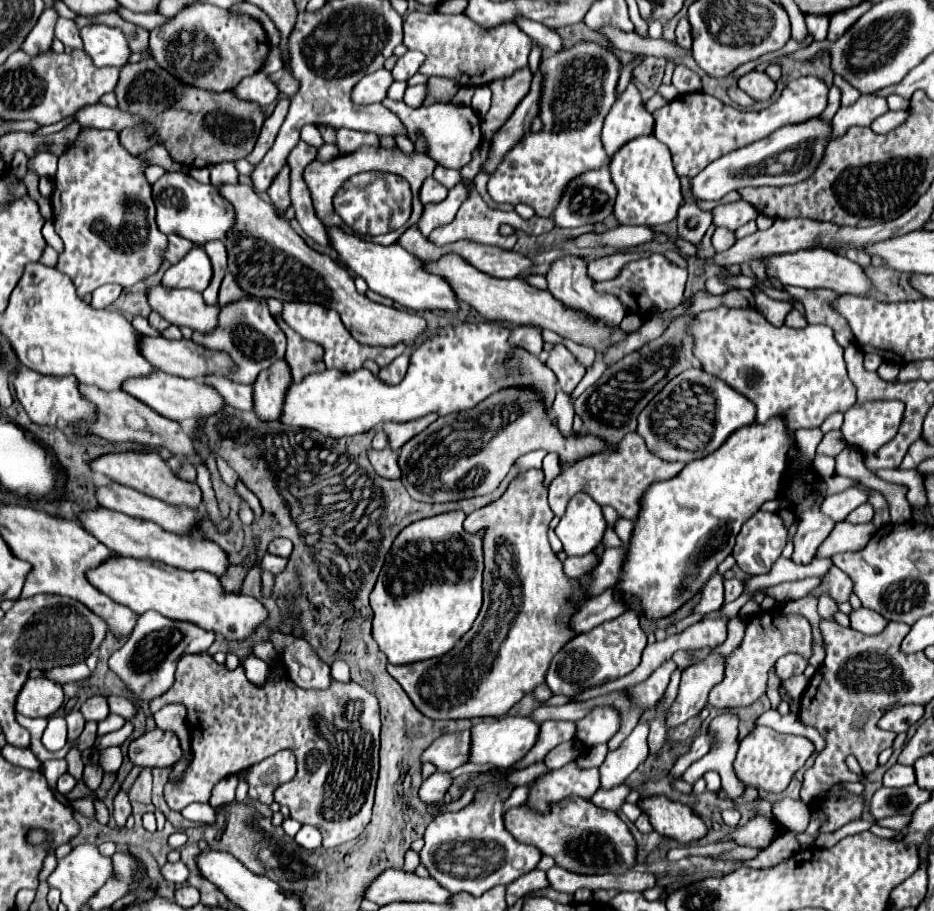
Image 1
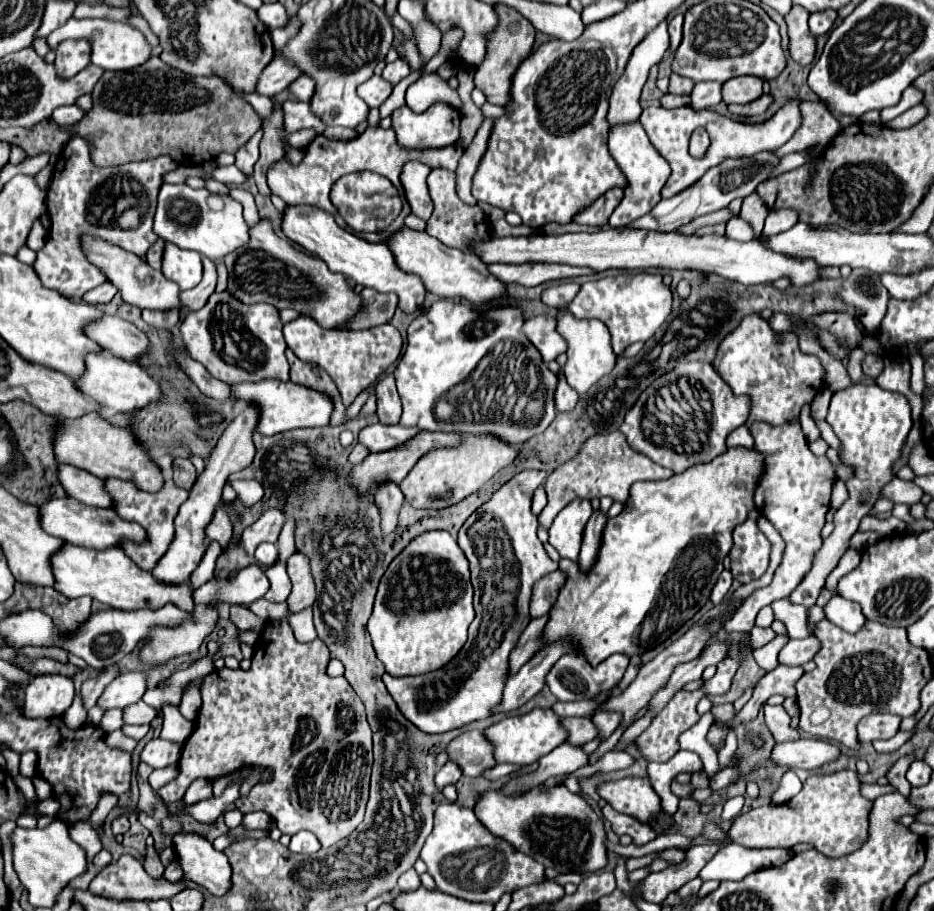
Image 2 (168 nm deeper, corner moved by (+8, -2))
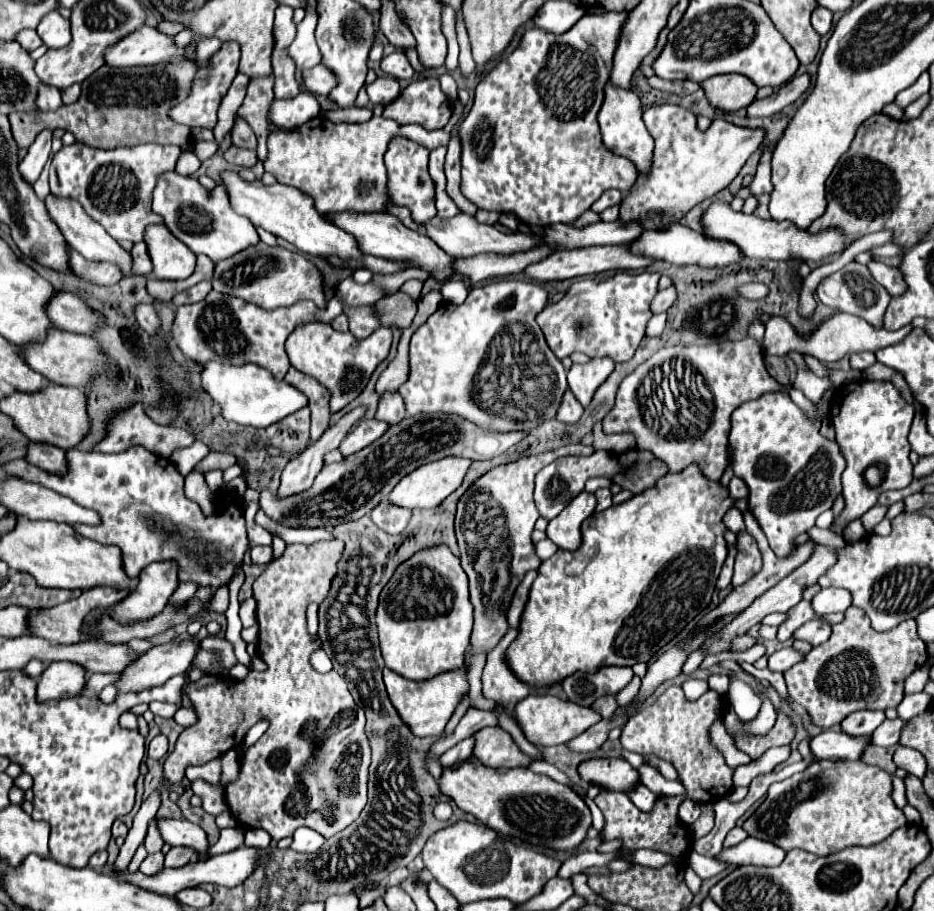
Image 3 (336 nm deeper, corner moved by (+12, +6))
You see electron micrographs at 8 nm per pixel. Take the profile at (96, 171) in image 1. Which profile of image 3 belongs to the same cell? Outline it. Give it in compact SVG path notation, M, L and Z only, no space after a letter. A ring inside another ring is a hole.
M80 141L62 147L50 165L50 191L54 197L68 197L82 203L84 211L98 221L116 241L142 241L146 227L162 223L162 217L152 211L152 191L156 177L164 171L174 171L178 155L182 151L194 151L194 141L186 147L162 147L162 145L136 145L118 147L112 151L92 149ZM110 169L110 181L98 181L96 175Z

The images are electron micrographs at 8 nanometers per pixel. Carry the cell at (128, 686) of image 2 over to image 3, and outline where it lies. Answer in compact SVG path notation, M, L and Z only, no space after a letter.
M188 639L182 643L164 643L148 649L136 661L132 661L114 683L116 691L144 691L150 687L164 685L170 677L184 673L196 653L196 641Z

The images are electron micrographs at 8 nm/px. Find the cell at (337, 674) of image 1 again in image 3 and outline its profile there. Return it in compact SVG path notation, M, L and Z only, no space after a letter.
M318 649L318 651L312 655L310 663L312 663L312 667L314 667L316 671L320 671L320 673L328 673L328 671L332 669L332 661L330 661L330 657L328 657L322 649Z

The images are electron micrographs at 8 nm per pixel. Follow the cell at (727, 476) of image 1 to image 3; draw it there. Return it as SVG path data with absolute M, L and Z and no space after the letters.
M688 465L688 469L682 469L680 473L666 473L664 477L660 477L660 481L656 481L656 485L652 489L644 489L644 493L634 495L632 499L628 499L624 505L612 505L606 511L600 511L592 517L588 517L582 523L582 543L576 551L556 551L548 561L544 561L538 567L538 577L532 583L530 589L530 599L526 603L526 609L522 613L522 621L520 621L520 633L516 637L516 641L508 647L506 659L510 669L516 673L518 679L522 679L528 685L538 685L538 687L546 687L552 683L560 683L566 675L572 675L574 671L586 671L586 673L596 673L600 667L604 665L620 665L620 667L632 667L636 661L650 661L652 655L664 647L668 641L672 641L696 615L700 615L712 601L712 593L716 589L716 579L720 575L720 569L724 565L726 559L726 541L724 541L724 533L728 531L724 525L724 515L728 513L728 509L734 507L734 497L730 497L728 489L724 485L720 485L718 481L708 481L708 477L704 477L704 473L700 473L700 469L696 469L696 465Z

